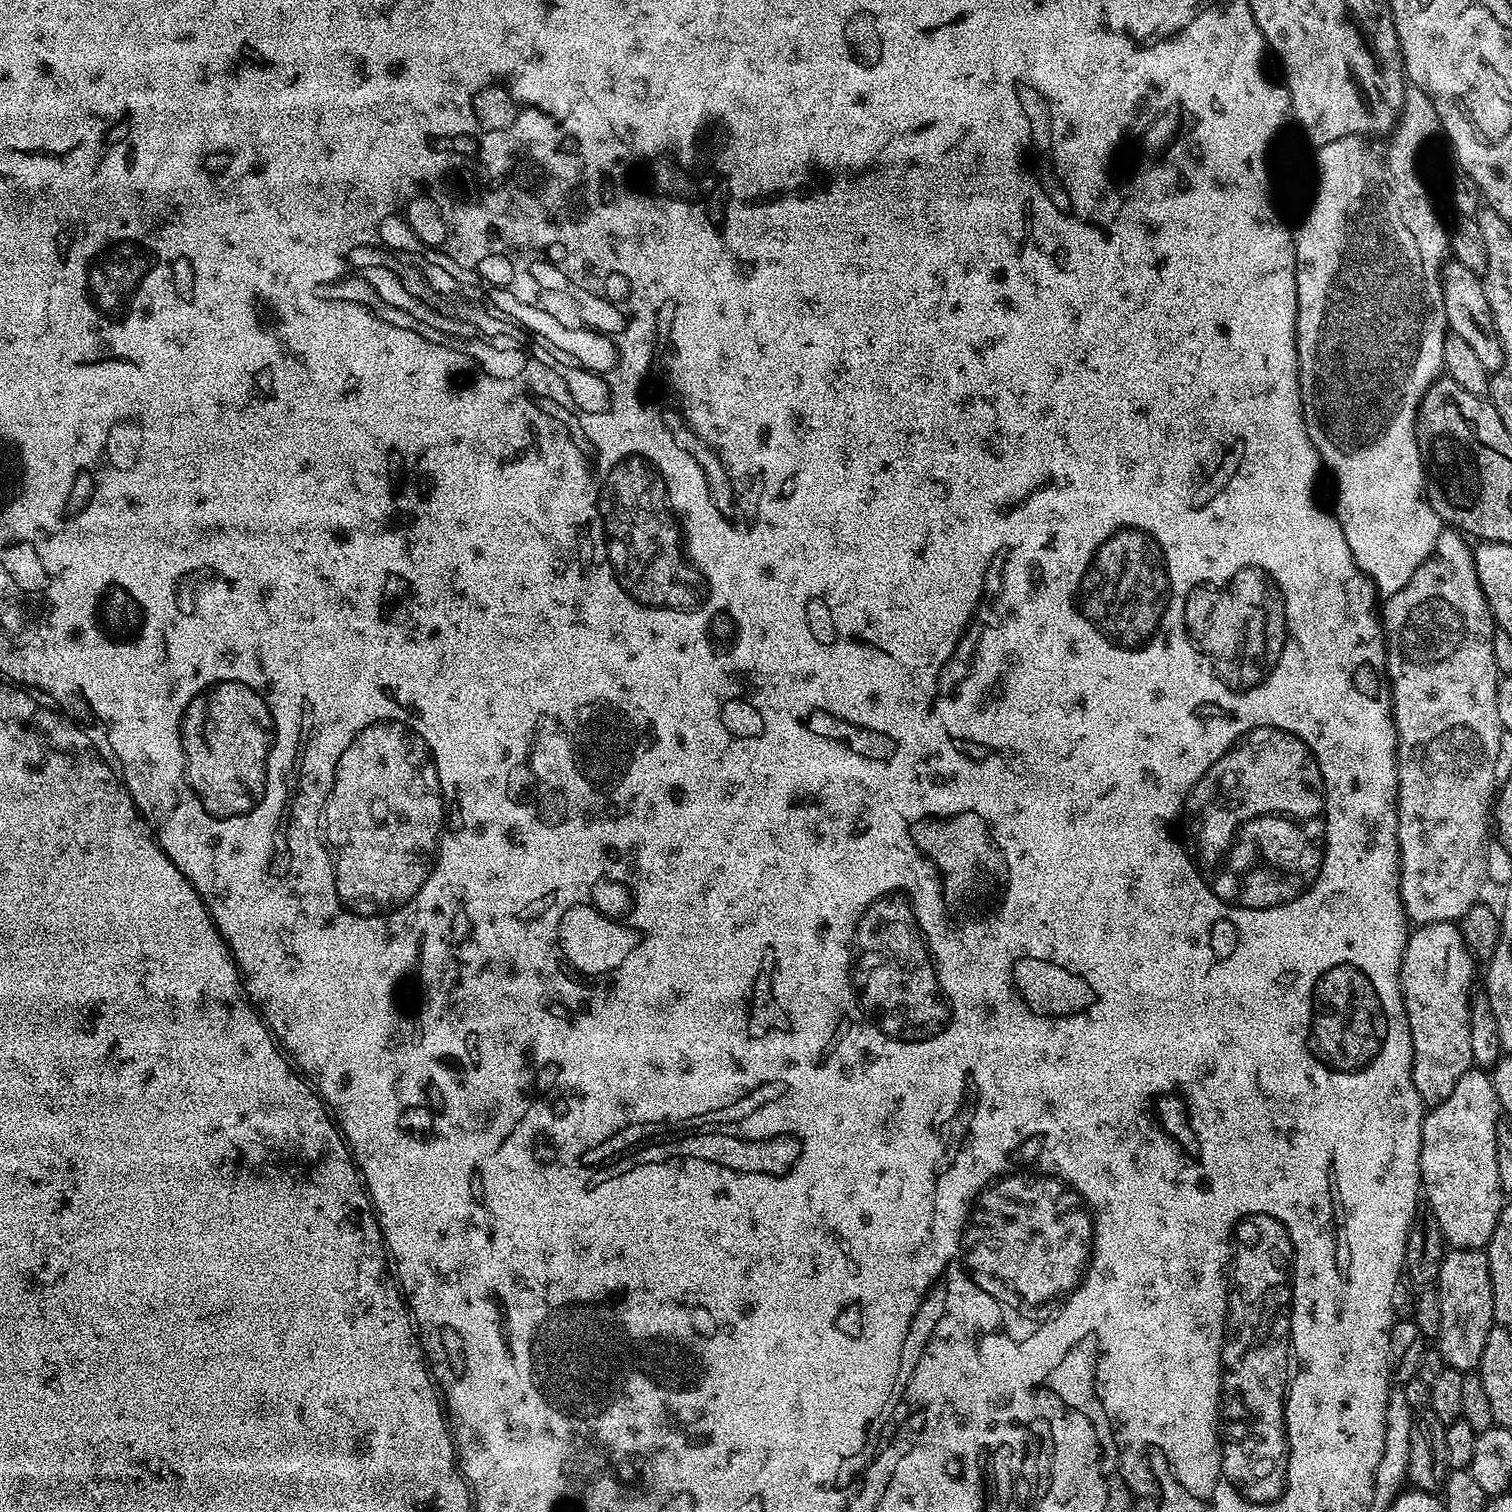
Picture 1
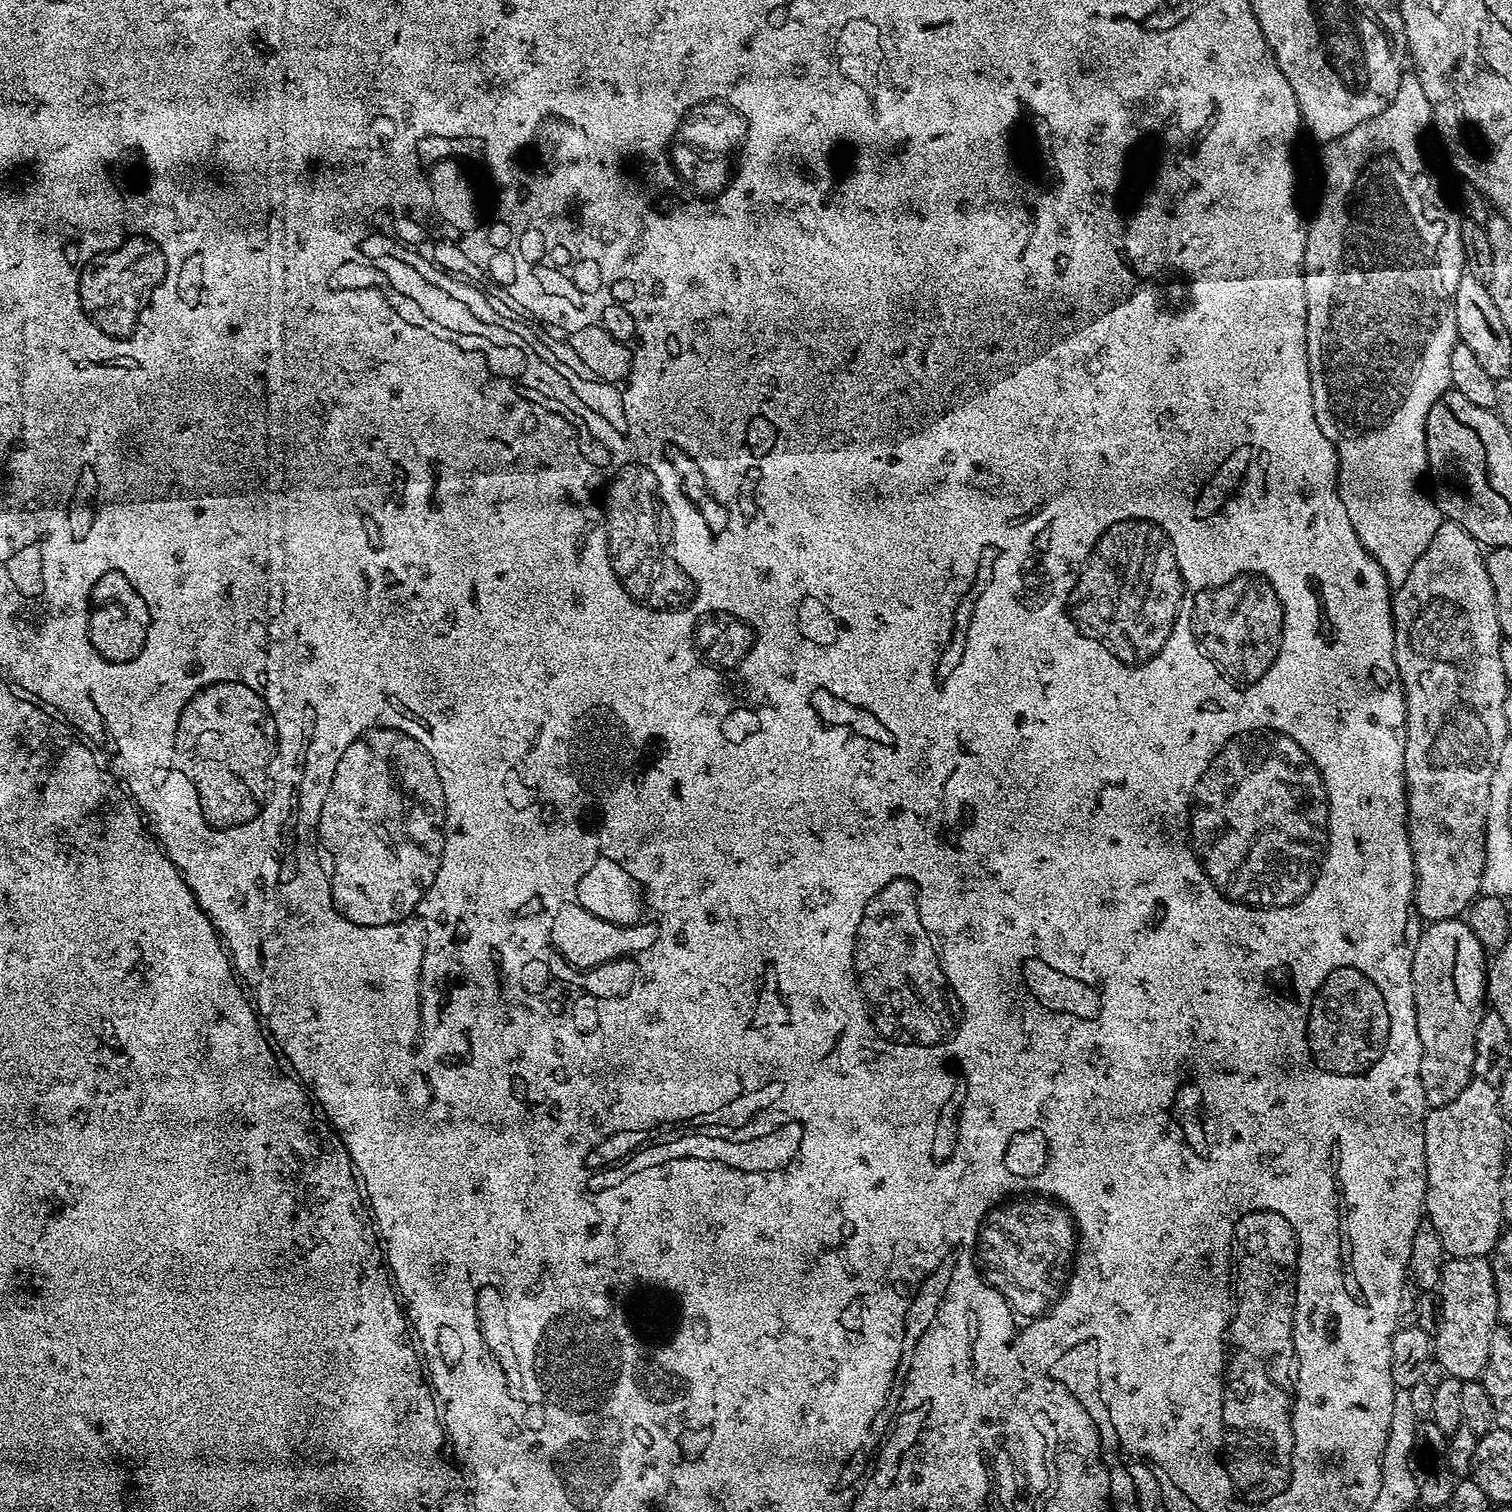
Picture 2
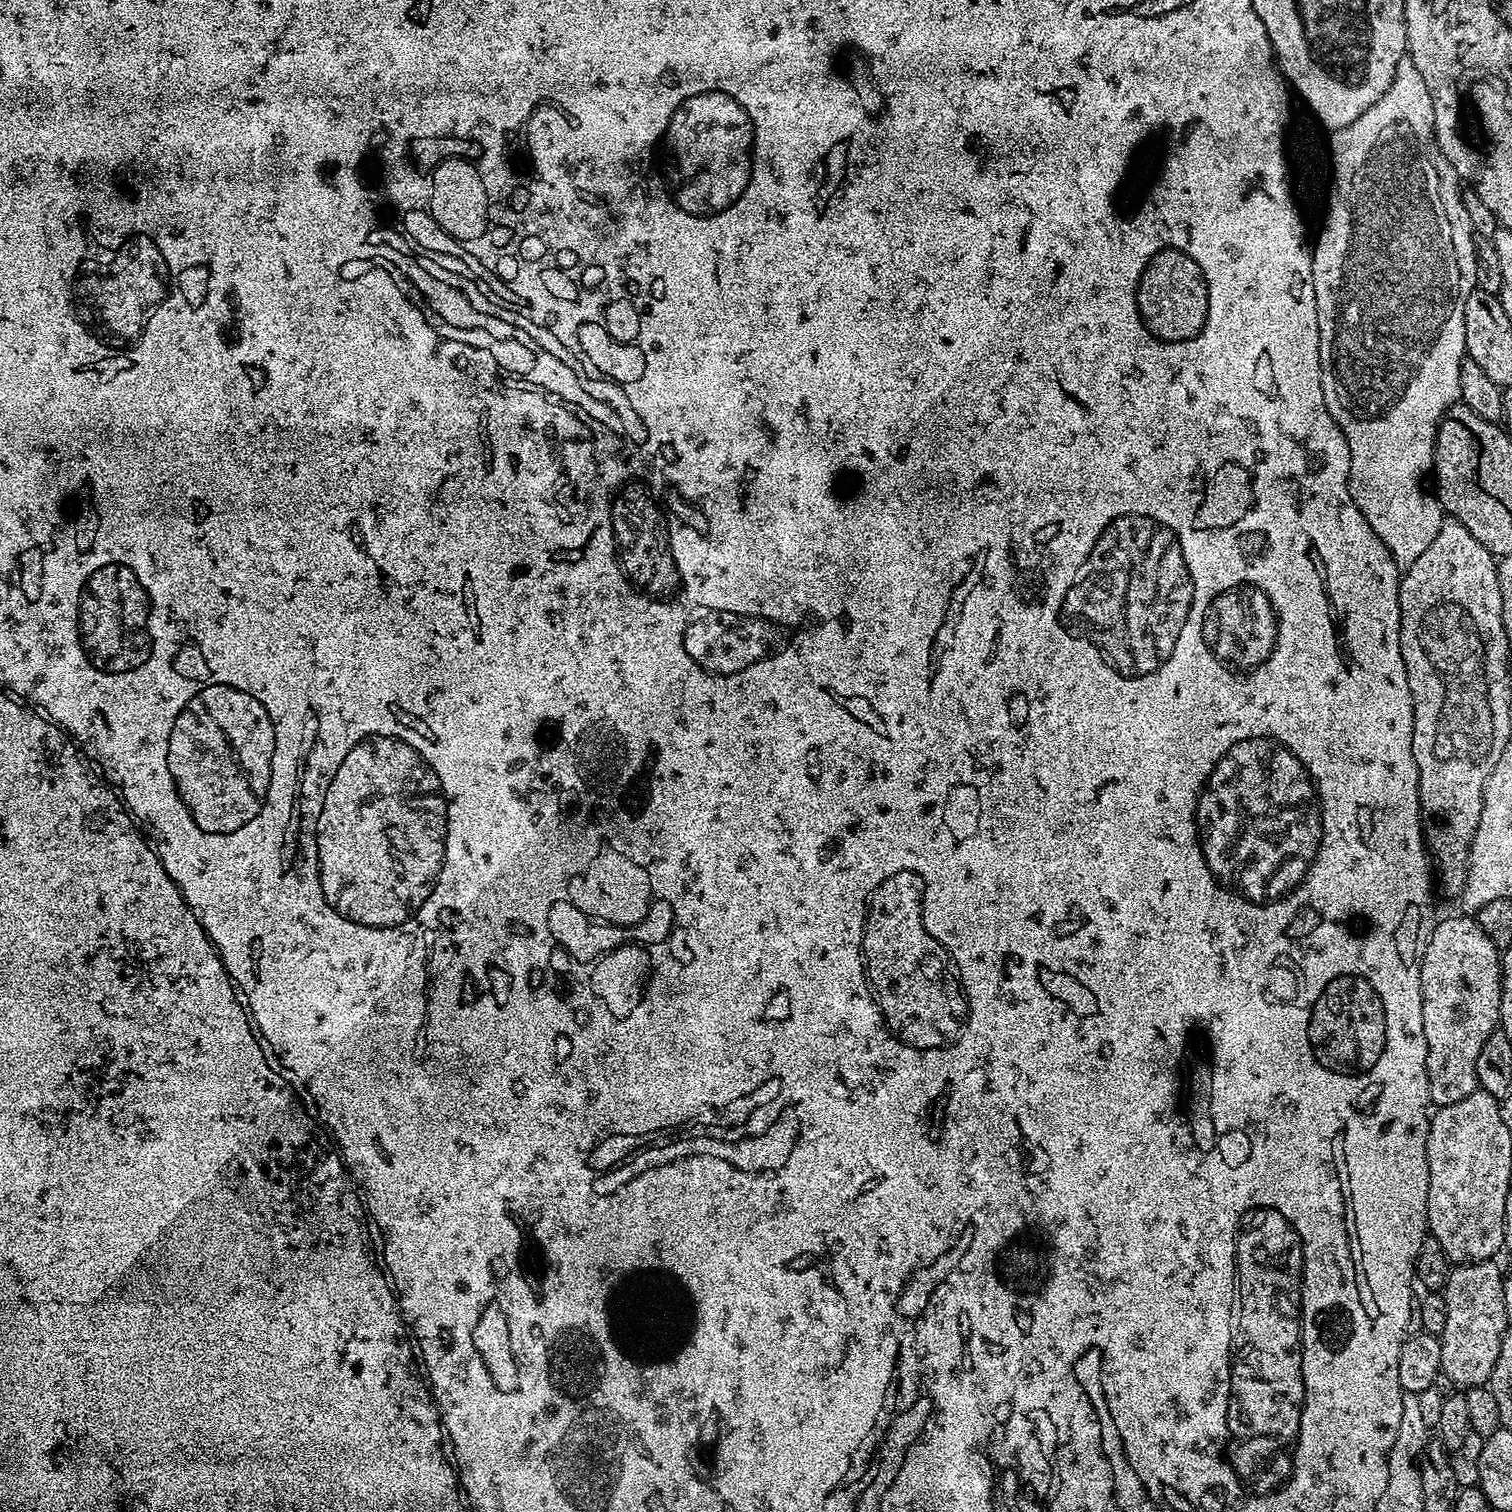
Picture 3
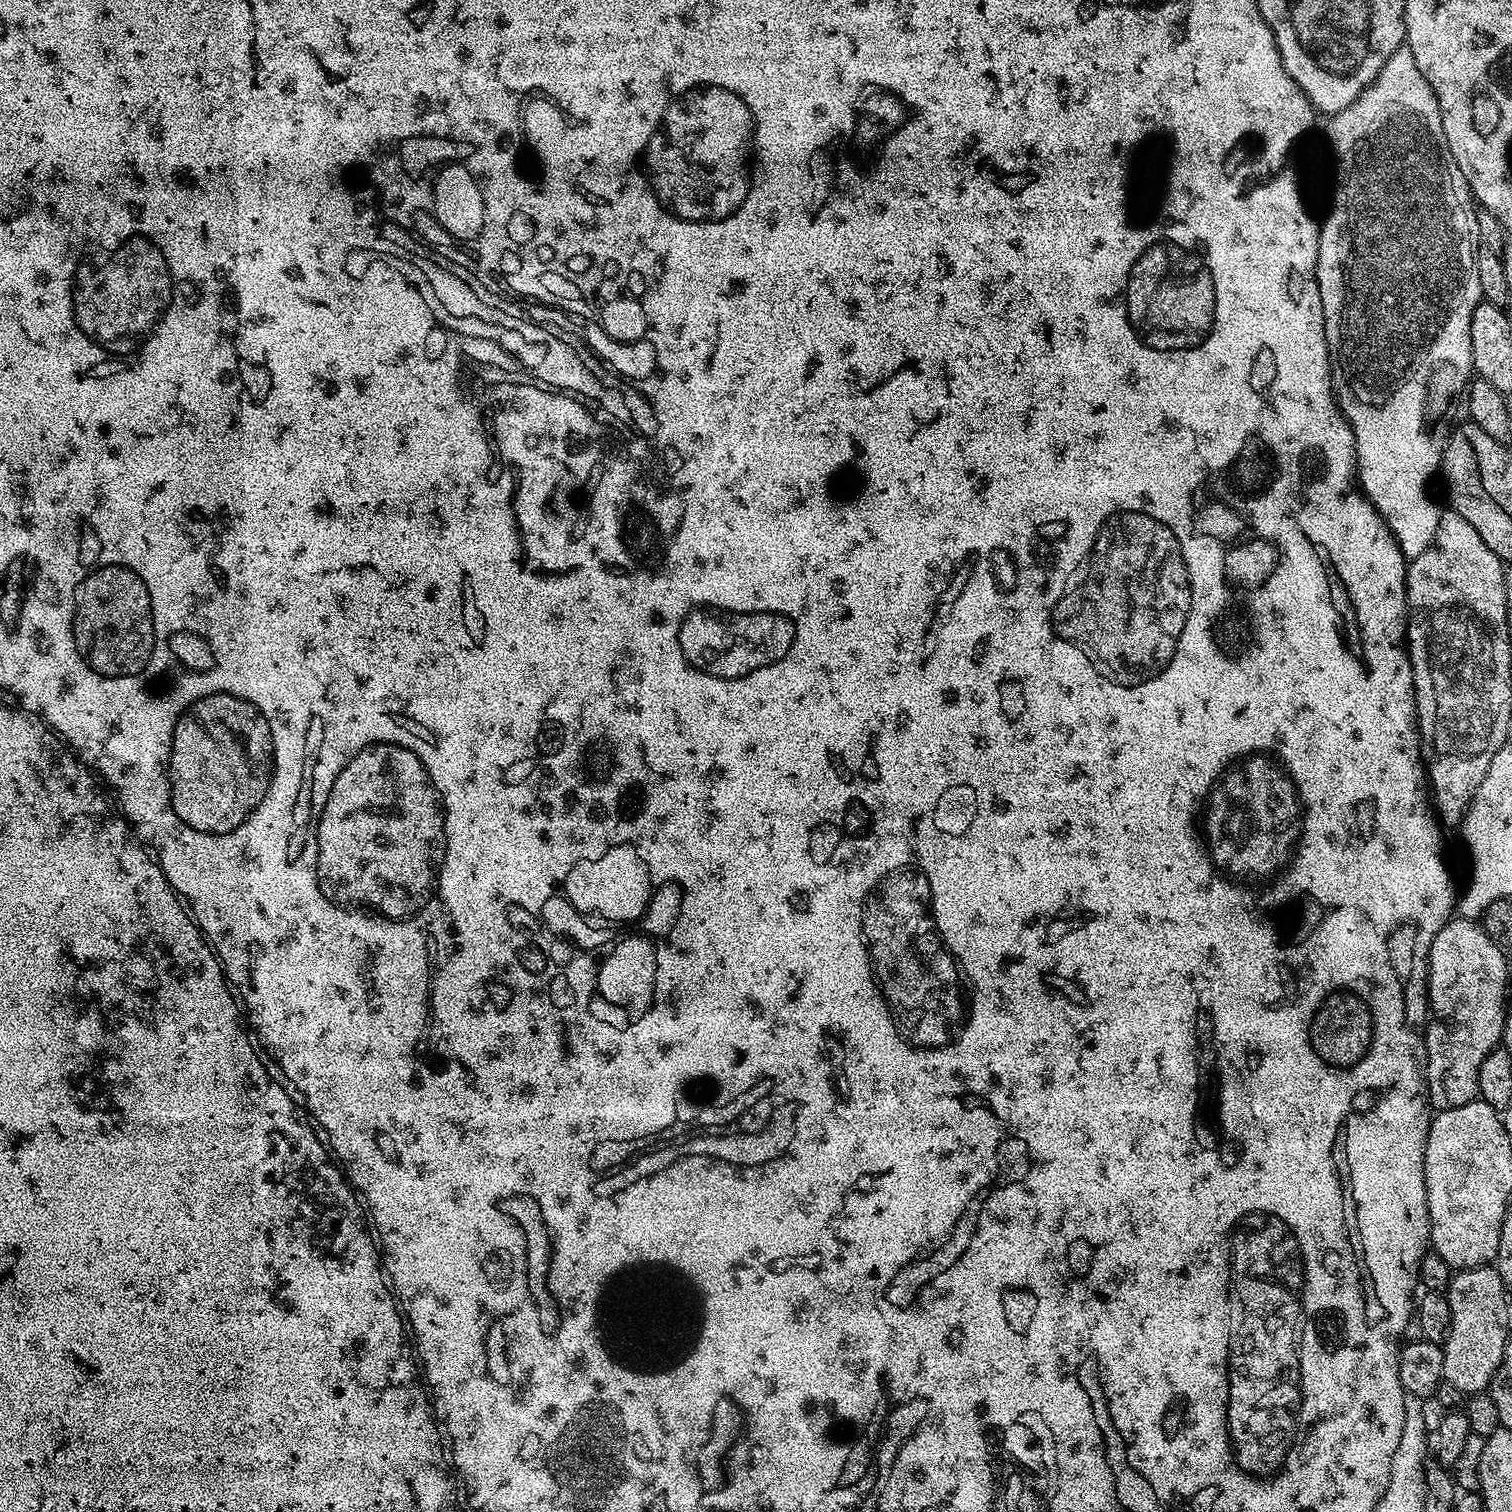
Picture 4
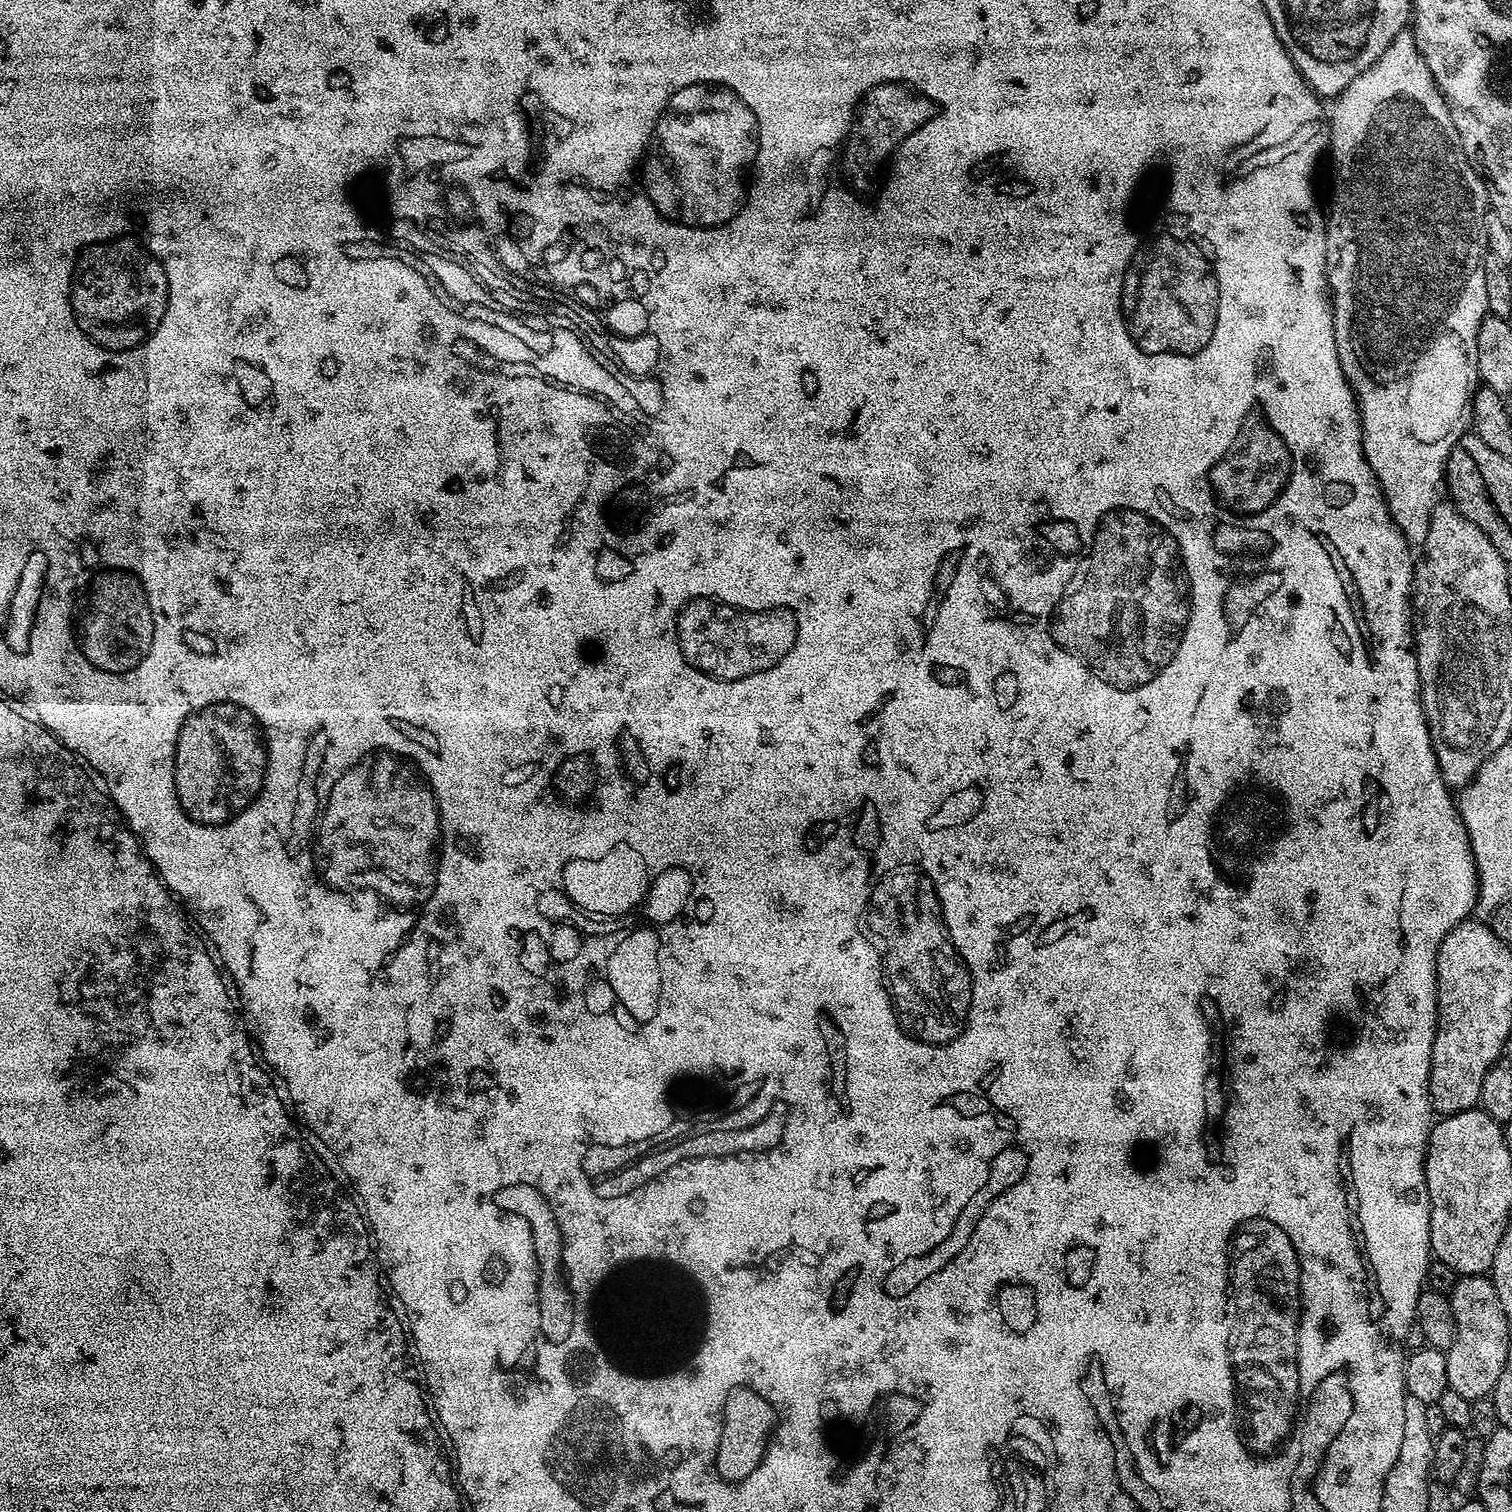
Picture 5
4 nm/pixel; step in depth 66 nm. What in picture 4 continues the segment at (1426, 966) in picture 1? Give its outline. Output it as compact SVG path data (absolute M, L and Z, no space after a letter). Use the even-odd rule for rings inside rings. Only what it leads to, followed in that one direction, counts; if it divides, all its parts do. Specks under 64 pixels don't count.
M1453 918L1438 930L1428 955L1428 1010L1429 1017L1424 1034L1426 1053L1426 1083L1428 1103L1433 1109L1443 1110L1466 1106L1477 1099L1478 1070L1490 1054L1503 1041L1504 999L1508 996L1508 960L1505 949L1495 944L1477 921Z

